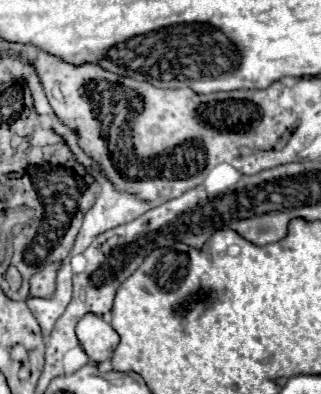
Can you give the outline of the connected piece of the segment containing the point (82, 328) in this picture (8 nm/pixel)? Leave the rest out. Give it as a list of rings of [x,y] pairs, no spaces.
[[[86,314],[84,318],[80,318],[76,326],[76,336],[86,356],[94,364],[110,360],[112,352],[116,350],[116,344],[120,342],[114,328],[96,314]]]

